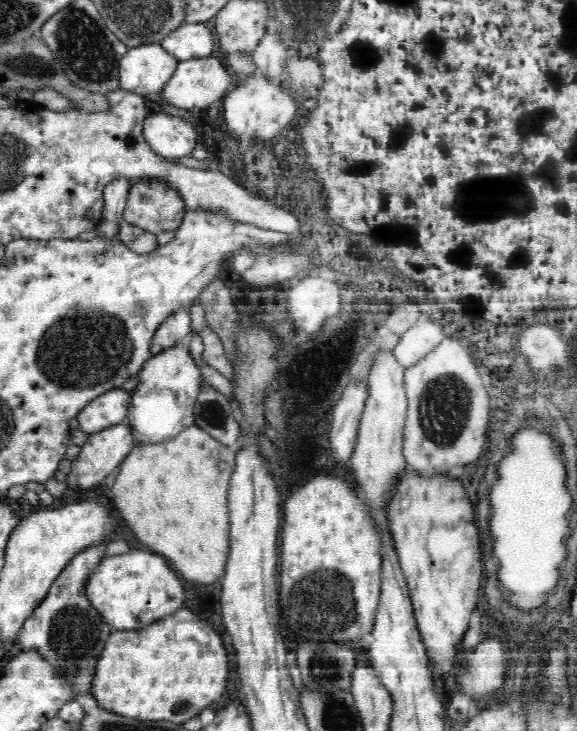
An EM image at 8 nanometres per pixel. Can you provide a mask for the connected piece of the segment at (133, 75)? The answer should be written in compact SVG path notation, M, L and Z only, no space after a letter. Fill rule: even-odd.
M161 44L129 48L119 60L119 87L130 95L154 97L171 80L179 62Z

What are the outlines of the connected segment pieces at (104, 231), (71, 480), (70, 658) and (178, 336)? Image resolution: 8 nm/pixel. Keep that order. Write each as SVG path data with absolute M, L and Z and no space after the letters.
M130 177L112 179L103 190L103 216L100 223L95 224L97 238L116 238L118 226L123 220L123 212L127 203L127 196L133 181Z
M126 422L106 428L101 433L90 435L87 442L81 447L82 451L76 460L72 461L71 476L65 480L68 485L67 489L87 491L97 485L102 485L106 476L112 474L112 471L125 460L135 446L132 431Z
M106 547L88 548L71 560L67 568L50 586L50 591L42 602L23 622L16 642L22 651L34 650L40 653L52 666L60 678L70 684L70 690L85 702L91 702L92 684L100 655L106 640L112 632L108 621L87 600L87 580L105 558Z
M189 307L178 308L157 328L151 342L151 354L164 352L166 348L188 336L191 331Z

